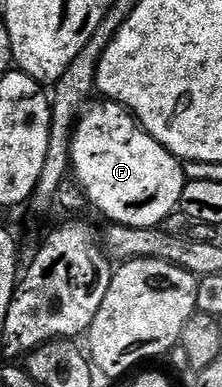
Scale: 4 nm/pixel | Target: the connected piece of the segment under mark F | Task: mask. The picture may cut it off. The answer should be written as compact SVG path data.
M108 101L100 102L86 106L73 128L69 155L72 178L81 186L86 200L92 206L94 203L109 218L110 224L160 228L165 218L178 210L181 202L187 182L182 160L169 152L162 143L155 141L155 137L148 135L126 107Z

